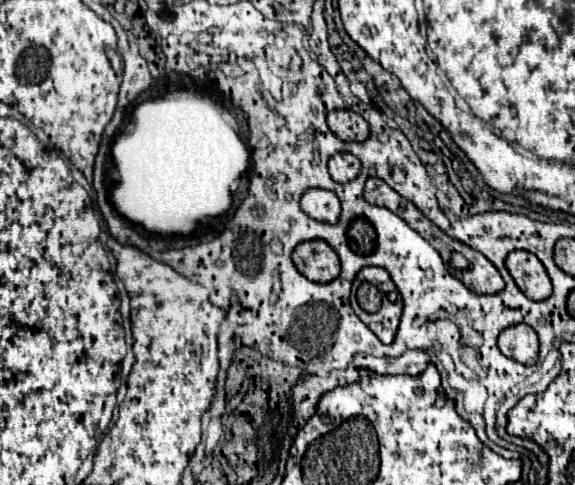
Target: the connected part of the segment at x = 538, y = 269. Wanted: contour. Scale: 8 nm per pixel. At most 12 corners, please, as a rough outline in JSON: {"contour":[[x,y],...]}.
{"contour":[[514,250],[506,268],[530,300],[552,292],[546,268],[534,254]]}

